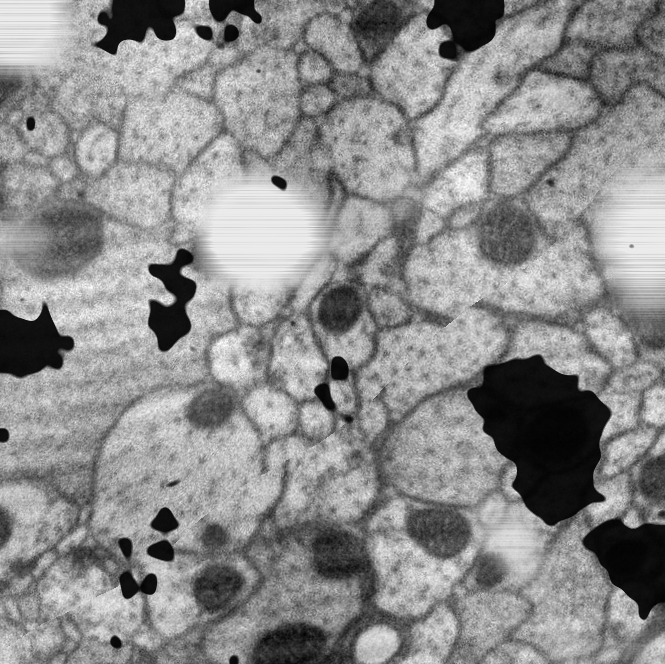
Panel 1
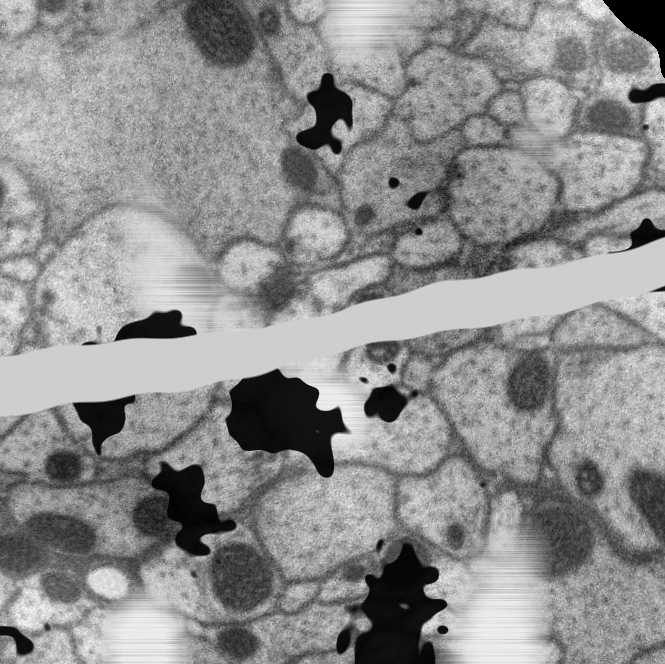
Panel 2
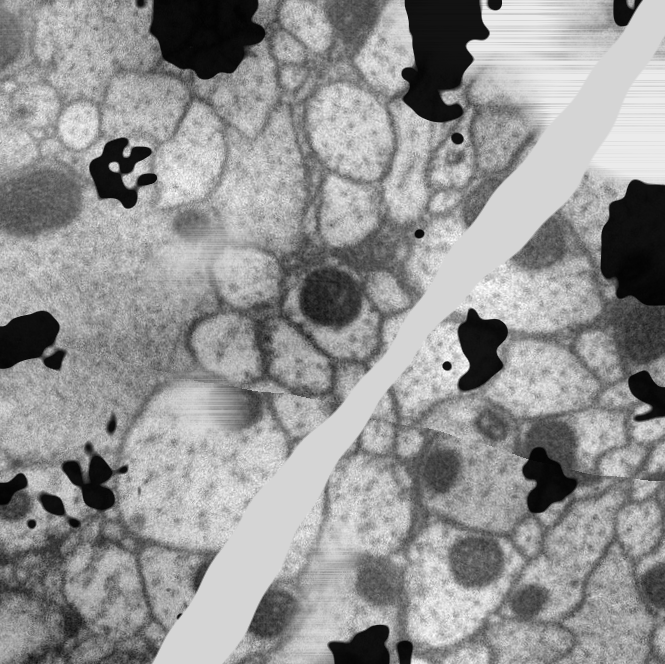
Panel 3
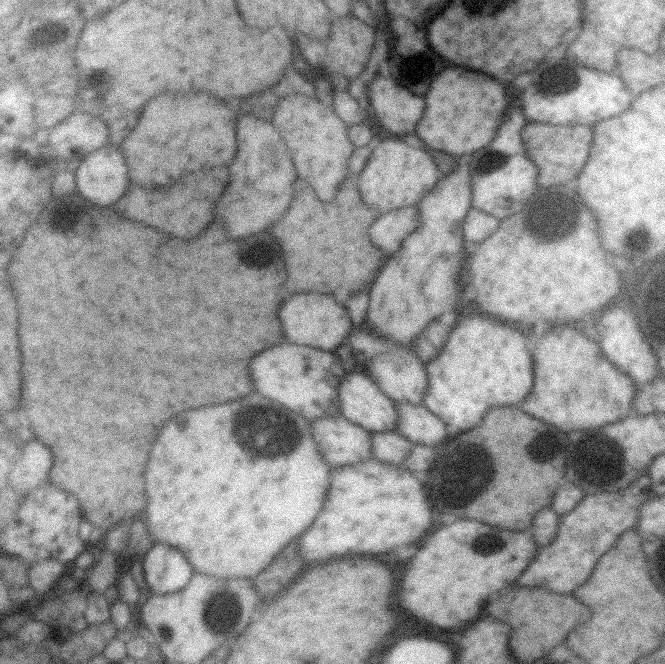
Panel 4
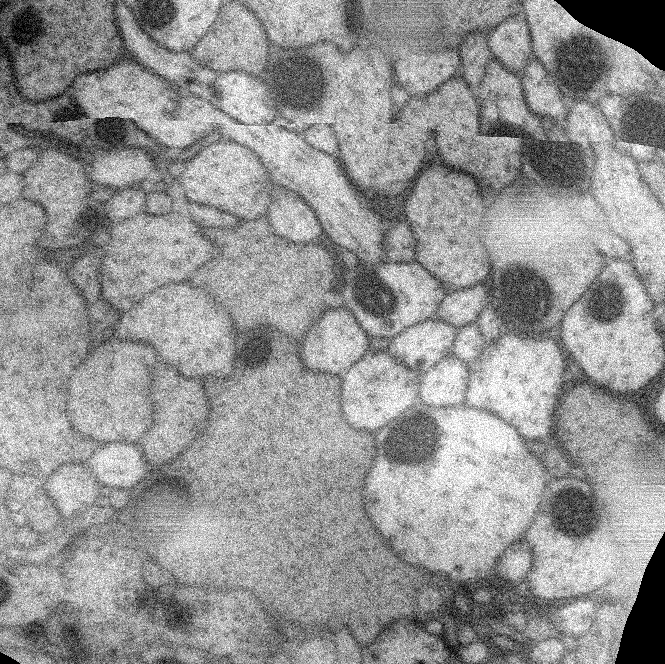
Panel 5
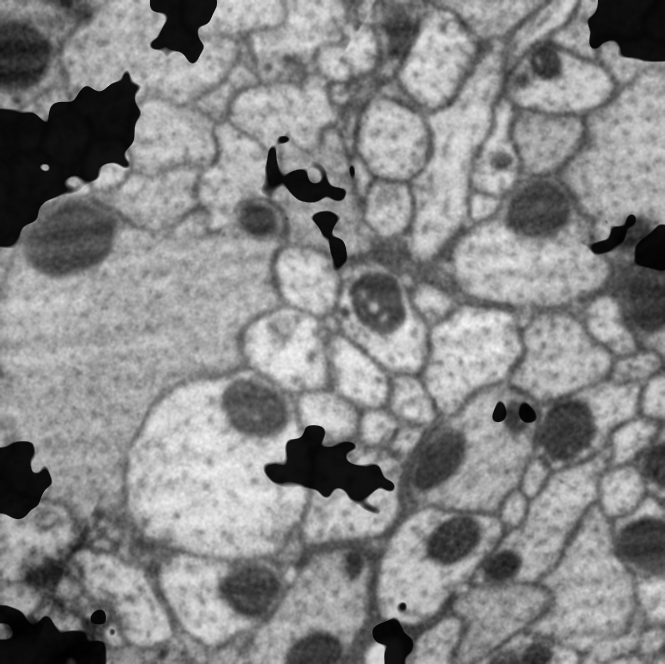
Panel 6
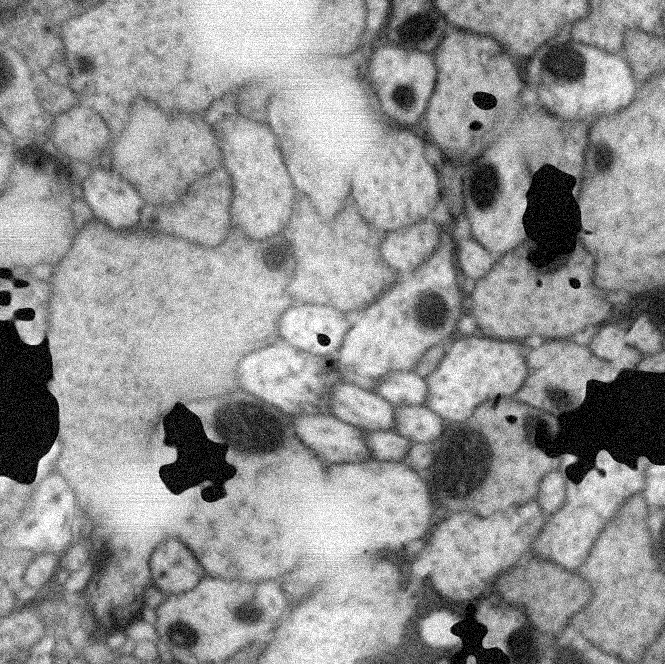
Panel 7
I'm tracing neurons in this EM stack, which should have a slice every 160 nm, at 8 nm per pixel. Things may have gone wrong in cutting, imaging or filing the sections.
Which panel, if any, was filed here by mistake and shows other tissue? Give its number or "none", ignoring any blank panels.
none

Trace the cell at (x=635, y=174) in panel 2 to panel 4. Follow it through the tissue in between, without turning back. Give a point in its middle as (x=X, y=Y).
(x=465, y=110)

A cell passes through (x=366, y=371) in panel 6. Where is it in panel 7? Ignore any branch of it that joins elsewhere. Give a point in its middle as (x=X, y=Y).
(x=362, y=407)

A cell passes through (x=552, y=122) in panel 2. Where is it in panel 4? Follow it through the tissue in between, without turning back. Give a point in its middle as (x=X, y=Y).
(x=400, y=111)

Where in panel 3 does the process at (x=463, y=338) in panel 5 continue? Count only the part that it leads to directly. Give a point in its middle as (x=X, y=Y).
(x=378, y=435)

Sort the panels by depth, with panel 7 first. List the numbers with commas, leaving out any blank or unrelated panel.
7, 4, 5, 6, 3, 1, 2

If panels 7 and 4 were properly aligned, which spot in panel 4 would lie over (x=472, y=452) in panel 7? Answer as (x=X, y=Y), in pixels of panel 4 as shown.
(x=483, y=465)

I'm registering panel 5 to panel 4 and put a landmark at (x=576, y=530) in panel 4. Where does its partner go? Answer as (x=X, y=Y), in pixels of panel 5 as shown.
(x=630, y=208)

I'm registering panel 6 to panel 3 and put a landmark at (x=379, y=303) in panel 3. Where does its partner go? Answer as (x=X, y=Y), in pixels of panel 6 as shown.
(x=415, y=304)

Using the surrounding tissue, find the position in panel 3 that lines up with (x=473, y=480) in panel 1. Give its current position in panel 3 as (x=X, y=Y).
(x=497, y=500)

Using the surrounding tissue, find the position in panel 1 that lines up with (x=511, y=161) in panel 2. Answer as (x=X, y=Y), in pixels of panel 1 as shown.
(x=341, y=107)

